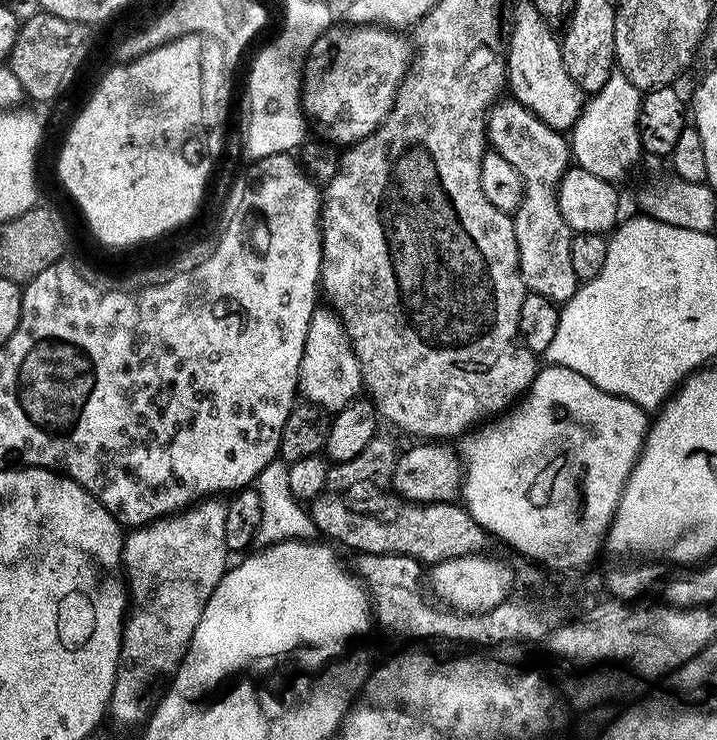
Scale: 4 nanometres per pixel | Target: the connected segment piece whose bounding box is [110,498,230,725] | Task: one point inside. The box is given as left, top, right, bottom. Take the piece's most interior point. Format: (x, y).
(171, 567)

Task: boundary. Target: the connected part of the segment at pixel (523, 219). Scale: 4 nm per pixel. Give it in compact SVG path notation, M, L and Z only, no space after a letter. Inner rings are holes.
M511 98L504 99L493 103L487 113L486 140L491 151L497 152L514 166L524 186L530 185L532 180L532 204L521 202L514 211L512 222L518 238L520 273L528 292L563 302L570 299L578 287L573 263L570 262L574 233L566 218L562 218L562 210L556 201L560 179L570 167L570 144L565 133L555 132L546 126L546 122L526 110L526 106Z

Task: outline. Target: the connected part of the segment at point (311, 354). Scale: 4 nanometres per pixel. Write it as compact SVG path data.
M317 307L310 318L306 346L302 350L299 395L325 413L335 414L361 395L363 382L360 363L339 316L331 307Z

